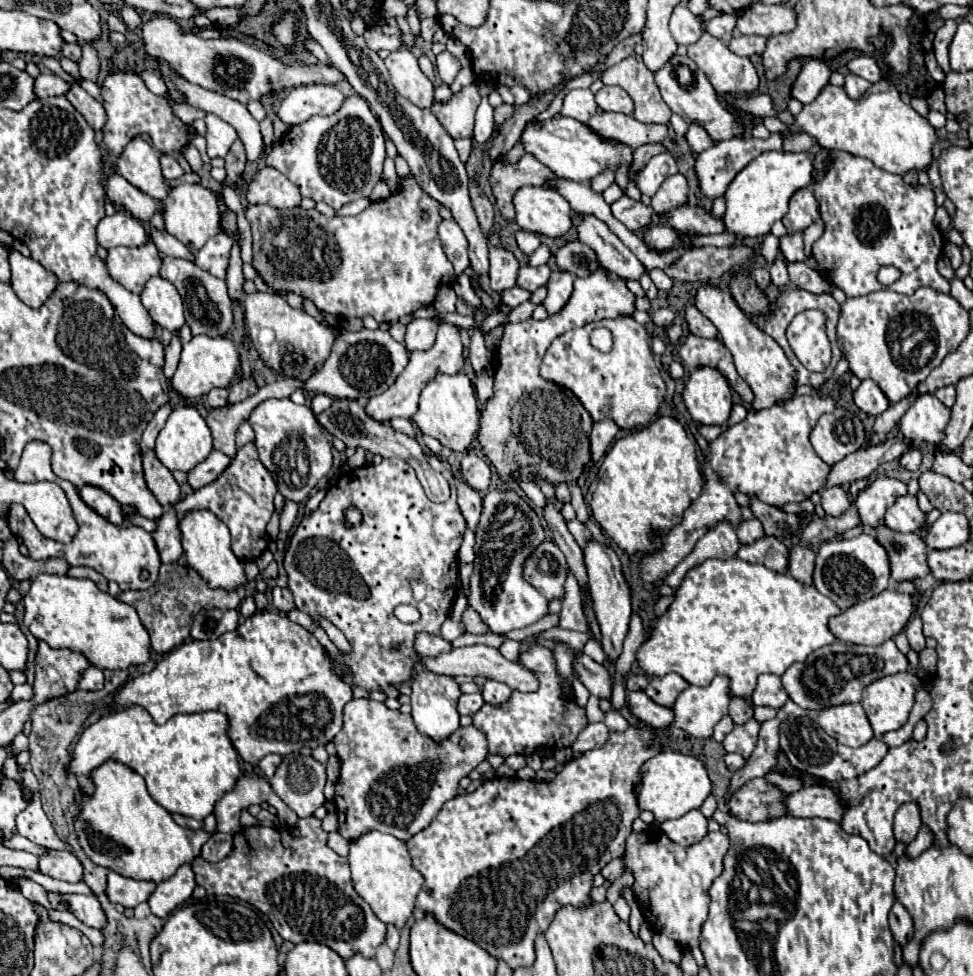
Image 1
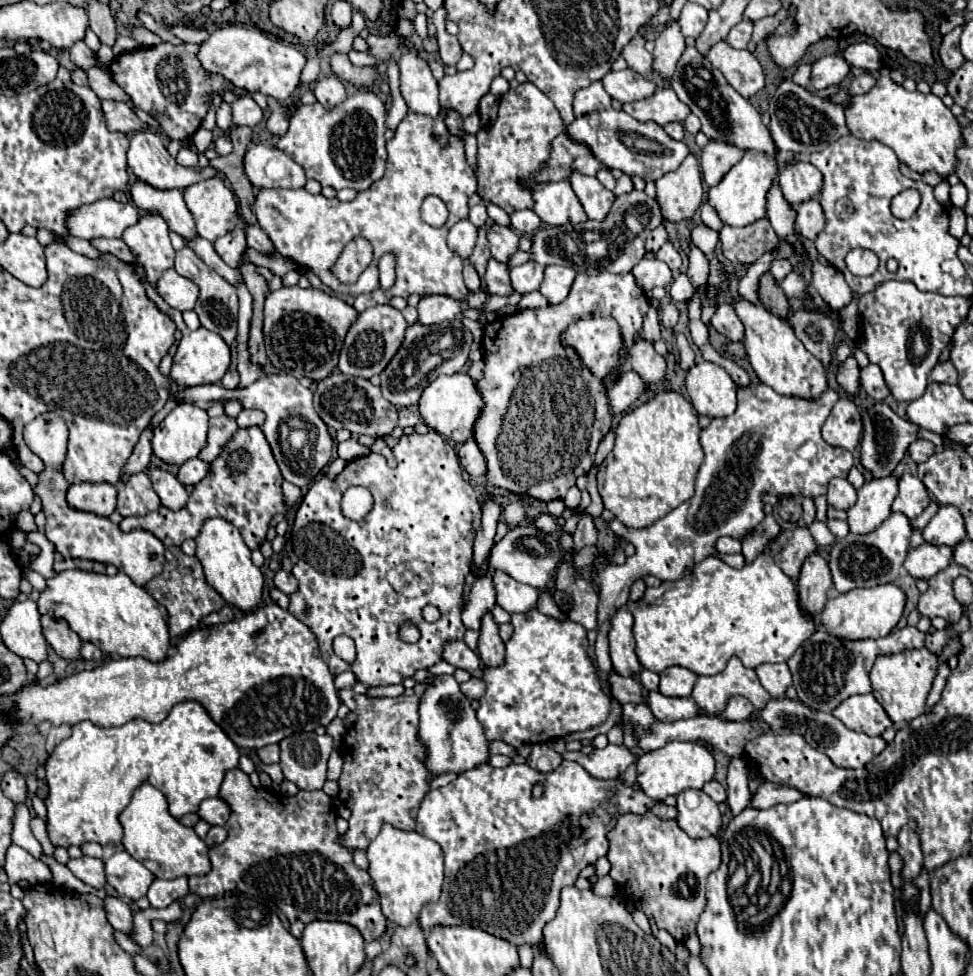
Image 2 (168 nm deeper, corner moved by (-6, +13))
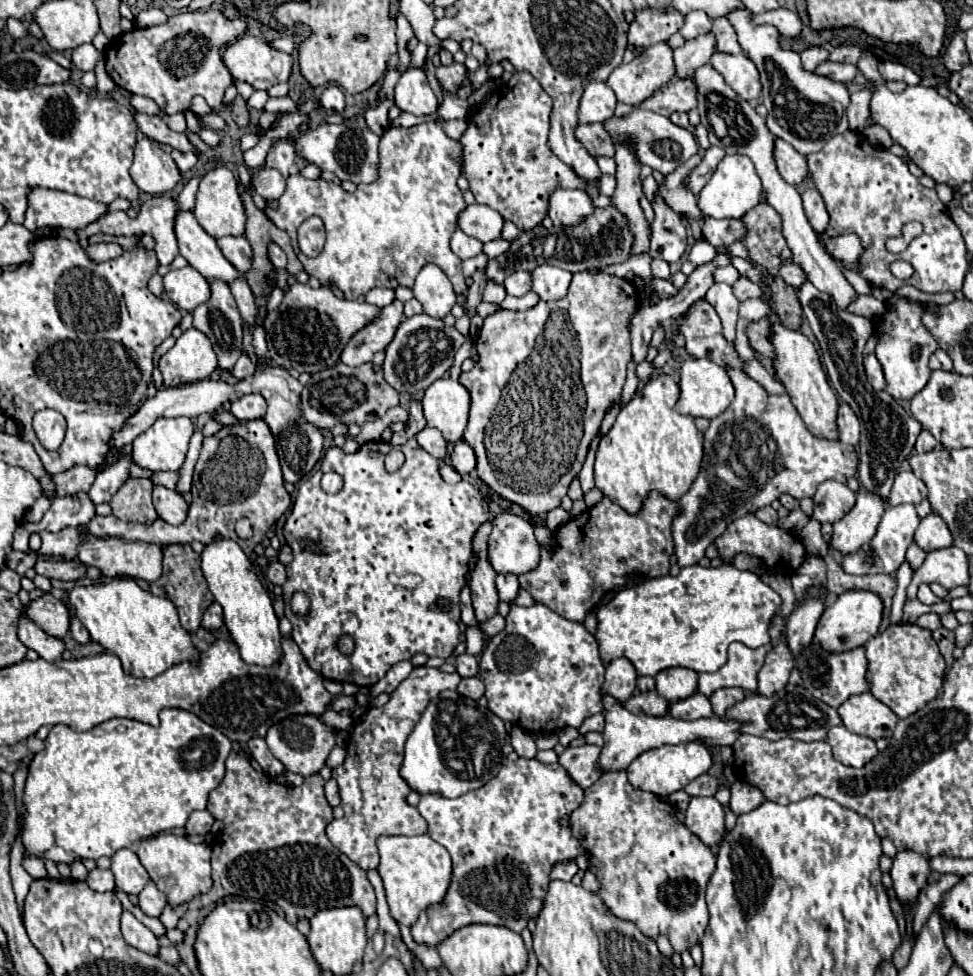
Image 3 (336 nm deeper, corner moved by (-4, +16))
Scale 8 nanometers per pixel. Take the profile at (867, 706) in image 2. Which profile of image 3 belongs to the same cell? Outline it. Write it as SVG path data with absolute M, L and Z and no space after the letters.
M870 692L850 696L838 708L838 714L850 732L868 736L872 740L892 736L898 722L898 716L894 716L894 712Z

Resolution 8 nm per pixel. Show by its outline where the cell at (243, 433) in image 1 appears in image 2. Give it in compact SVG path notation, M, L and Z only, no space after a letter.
M242 409L240 415L236 417L238 427L252 427L252 425L262 425L264 423L264 413L256 409Z

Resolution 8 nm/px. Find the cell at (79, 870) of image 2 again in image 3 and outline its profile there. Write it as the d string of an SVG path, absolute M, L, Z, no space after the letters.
M100 868L90 870L90 874L86 878L86 884L96 892L110 892L110 890L116 888L112 870L100 870Z

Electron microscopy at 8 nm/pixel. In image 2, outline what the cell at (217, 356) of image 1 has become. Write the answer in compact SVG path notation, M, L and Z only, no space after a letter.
M204 327L196 329L196 331L182 329L182 339L180 339L178 351L174 355L170 379L180 387L218 383L222 379L222 375L228 371L228 365L230 365L230 347L222 341L222 337L218 333L212 333Z

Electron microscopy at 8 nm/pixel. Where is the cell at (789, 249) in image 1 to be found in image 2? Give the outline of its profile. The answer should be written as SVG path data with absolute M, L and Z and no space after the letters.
M810 199L810 201L804 201L804 203L796 205L796 211L798 211L798 219L796 219L798 233L804 239L814 241L816 235L824 229L824 223L826 223L824 211L822 211L818 199Z

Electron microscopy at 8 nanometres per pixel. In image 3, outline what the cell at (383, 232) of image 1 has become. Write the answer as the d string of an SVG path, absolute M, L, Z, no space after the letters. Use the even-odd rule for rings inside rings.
M424 122L410 128L402 126L390 126L382 134L380 140L380 176L372 184L360 184L356 192L348 194L342 190L342 186L336 186L332 182L324 180L308 180L300 174L286 178L286 190L278 198L278 208L272 208L266 202L264 214L272 224L278 228L284 228L288 236L292 238L294 252L298 260L304 264L304 270L318 278L324 286L330 282L336 284L348 300L356 300L358 296L364 296L370 288L386 286L386 288L412 288L414 278L426 264L436 264L442 268L442 272L448 276L454 292L460 296L468 290L462 274L462 260L450 250L450 236L458 228L458 216L466 210L466 202L462 196L462 190L458 188L456 180L462 176L462 144L458 140L452 140L442 130L440 122ZM320 216L326 226L326 244L318 258L308 258L300 252L296 242L296 230L298 226L310 218Z

